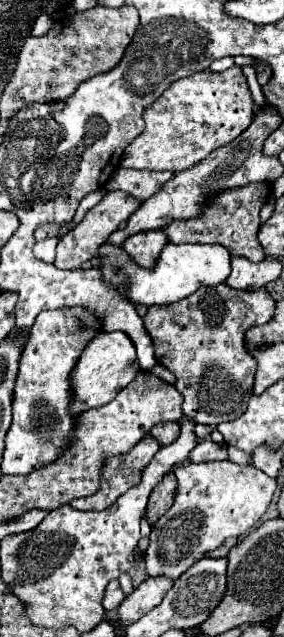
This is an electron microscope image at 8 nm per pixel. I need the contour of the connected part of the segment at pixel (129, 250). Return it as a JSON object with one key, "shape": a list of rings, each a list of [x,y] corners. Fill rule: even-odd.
{"shape":[[[160,230],[154,232],[140,232],[138,236],[130,236],[124,244],[124,252],[140,266],[140,268],[154,268],[162,248],[166,246],[166,236]]]}

